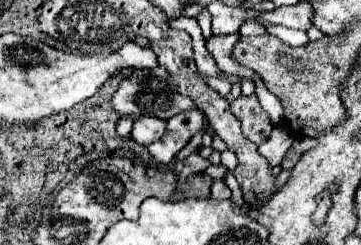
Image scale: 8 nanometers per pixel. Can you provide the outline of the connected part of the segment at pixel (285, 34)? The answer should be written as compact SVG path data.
M265 23L267 33L272 34L292 47L306 44L309 40L305 31L292 30L280 25Z

